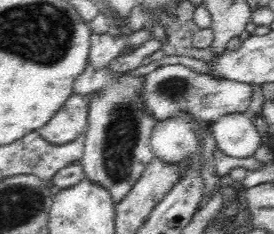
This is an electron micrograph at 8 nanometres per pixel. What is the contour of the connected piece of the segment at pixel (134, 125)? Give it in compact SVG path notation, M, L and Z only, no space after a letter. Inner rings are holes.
M92 60L73 81L73 93L87 99L85 146L80 159L84 172L109 187L118 202L138 183L154 158L150 141L160 119L146 100L148 81L146 73L117 71L112 63L96 66Z

